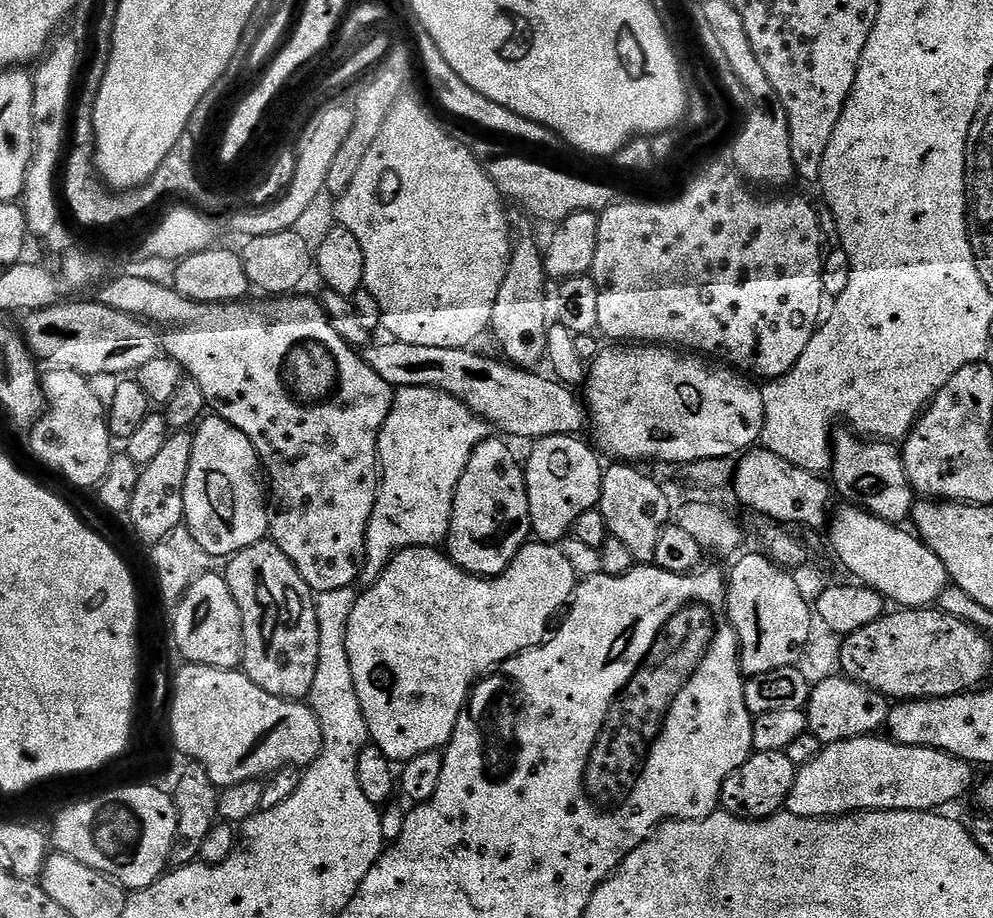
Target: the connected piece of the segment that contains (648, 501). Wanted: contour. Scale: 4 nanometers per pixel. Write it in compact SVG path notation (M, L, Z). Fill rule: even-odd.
M622 462L615 463L604 473L602 490L600 491L600 502L598 511L608 527L608 535L613 540L622 542L626 550L630 550L633 561L640 566L652 566L656 563L656 551L658 542L664 537L664 532L670 526L670 521L674 516L674 506L668 501L668 496L664 493L664 488L656 480L651 480L644 472L639 472L639 467L631 466Z

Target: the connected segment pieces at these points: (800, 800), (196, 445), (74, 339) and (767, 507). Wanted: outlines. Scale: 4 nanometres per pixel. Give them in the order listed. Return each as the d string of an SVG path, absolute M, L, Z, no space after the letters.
M875 735L859 736L853 740L843 740L837 744L829 744L821 751L821 754L814 762L810 762L805 768L799 769L796 773L796 781L788 795L788 803L786 805L787 815L801 816L807 820L827 820L829 818L839 818L841 816L850 816L862 812L934 812L944 810L947 804L955 802L959 796L964 796L968 792L968 787L972 784L973 765L968 764L964 760L956 757L945 755L944 752L934 751L932 748L907 748L904 744L891 742L889 739L876 740Z
M215 414L205 415L192 436L190 471L184 483L184 524L188 532L194 534L194 542L213 558L231 558L260 543L270 532L270 504L266 499L260 456L238 426L230 426L230 422Z
M72 302L51 304L48 308L40 308L23 317L22 335L37 361L49 360L48 364L57 369L70 368L89 378L120 378L125 374L139 373L146 362L161 355L161 333L149 321L99 302L68 303Z
M763 446L743 453L738 461L734 491L750 511L769 516L770 521L780 526L802 524L805 529L819 530L829 527L830 513L834 508L834 488L827 479L794 466L794 462L786 462L786 458L778 458L778 454Z

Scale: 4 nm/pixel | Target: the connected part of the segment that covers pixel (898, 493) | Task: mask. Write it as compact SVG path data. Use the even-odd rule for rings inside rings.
M837 427L832 434L832 467L830 480L835 491L845 496L849 505L862 508L872 516L884 520L888 524L903 525L911 517L914 503L912 483L908 480L906 466L901 449L892 442L873 442L863 435L857 434L851 427Z

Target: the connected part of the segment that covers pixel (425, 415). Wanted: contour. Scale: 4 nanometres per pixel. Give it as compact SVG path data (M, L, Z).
M410 386L409 388L401 388L392 397L392 409L386 418L386 422L380 431L378 438L378 446L376 454L378 457L378 471L380 473L380 482L376 489L376 505L372 511L370 518L370 526L366 534L366 554L364 555L364 567L362 569L362 580L365 585L371 586L375 584L377 578L384 573L390 561L398 555L399 552L405 552L408 548L436 548L443 545L448 539L448 531L450 530L450 522L454 515L452 507L454 506L454 494L458 490L458 482L462 478L462 474L466 470L466 466L470 462L470 458L482 441L489 439L490 428L484 423L480 416L475 416L467 406L458 398L454 398L450 394L446 394L437 388L427 388L426 386Z

